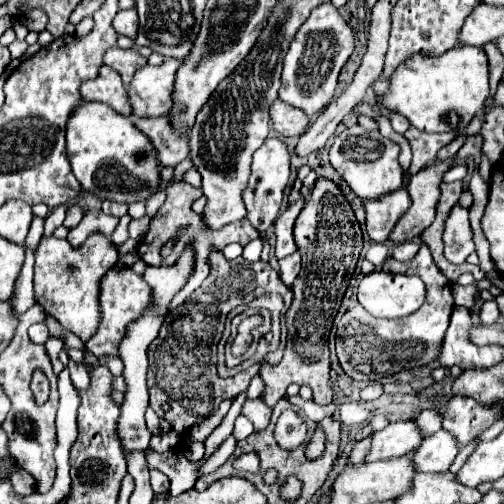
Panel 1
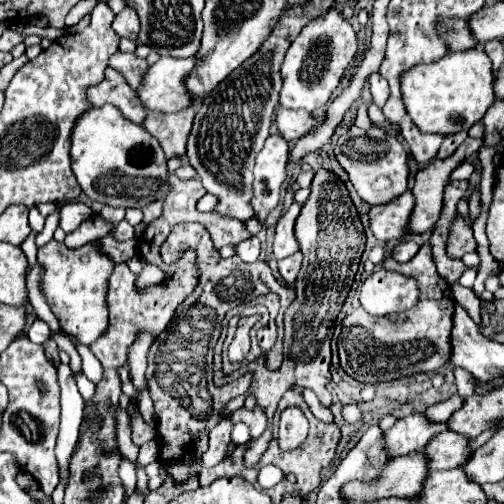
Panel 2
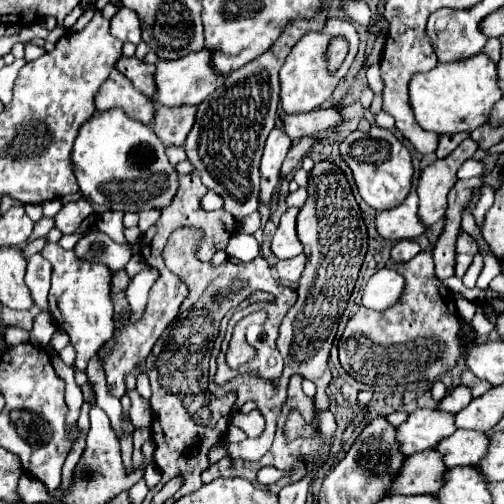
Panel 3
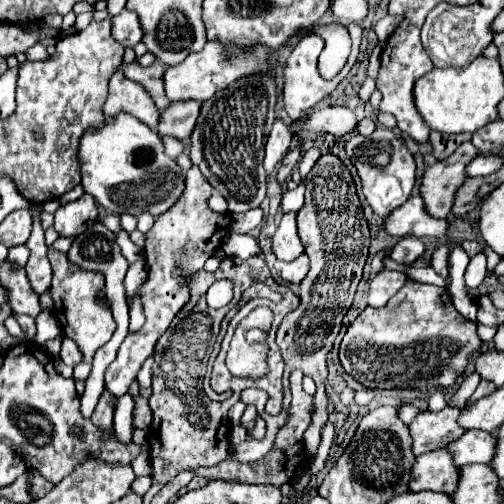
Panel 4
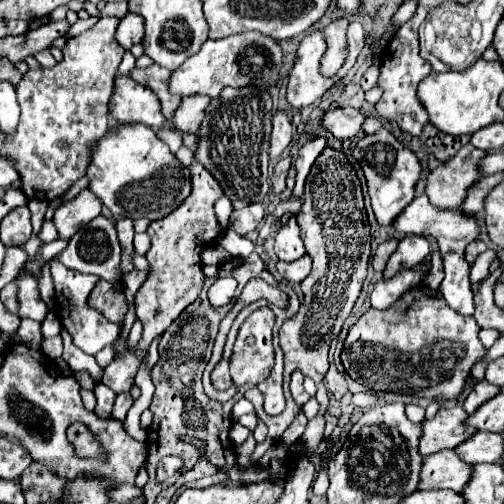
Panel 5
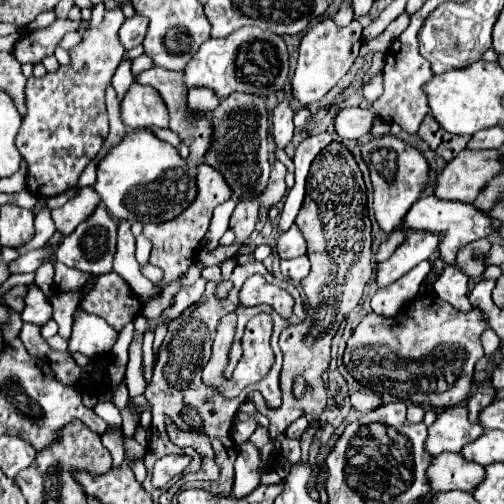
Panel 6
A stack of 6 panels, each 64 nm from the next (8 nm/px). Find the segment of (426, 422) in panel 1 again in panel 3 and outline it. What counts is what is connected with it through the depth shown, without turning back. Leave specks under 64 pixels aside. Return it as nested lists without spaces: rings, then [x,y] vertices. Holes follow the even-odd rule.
[[[456,386],[448,396],[444,396],[438,404],[436,404],[436,410],[444,410],[448,414],[456,414],[460,412],[464,406],[468,406],[472,400],[470,396],[470,388],[466,386]]]

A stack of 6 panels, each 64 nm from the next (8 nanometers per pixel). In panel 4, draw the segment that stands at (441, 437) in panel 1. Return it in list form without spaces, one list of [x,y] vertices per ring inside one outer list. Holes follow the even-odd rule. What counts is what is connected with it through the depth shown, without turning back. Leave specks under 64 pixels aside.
[[[466,430],[460,440],[454,440],[446,446],[448,452],[452,452],[452,460],[456,466],[472,464],[472,462],[484,462],[492,460],[494,456],[496,438],[484,430]]]

